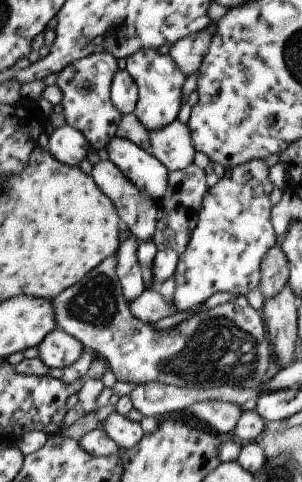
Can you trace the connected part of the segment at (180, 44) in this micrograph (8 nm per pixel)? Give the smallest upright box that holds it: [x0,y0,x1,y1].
[169,29,211,76]

